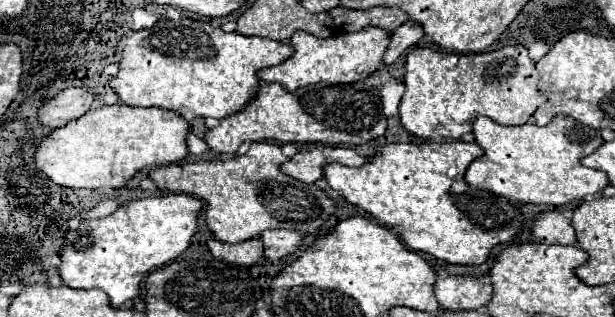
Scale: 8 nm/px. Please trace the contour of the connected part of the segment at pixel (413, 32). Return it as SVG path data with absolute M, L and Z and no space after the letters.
M408 20L404 26L396 28L392 34L392 42L388 46L388 54L384 54L386 64L394 64L406 50L414 48L424 36L424 28L416 20Z

